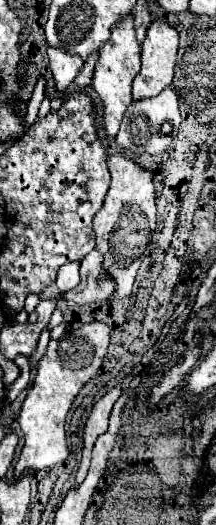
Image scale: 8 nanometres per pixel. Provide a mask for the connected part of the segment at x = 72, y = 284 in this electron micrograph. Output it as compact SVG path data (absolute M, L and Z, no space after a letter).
M70 262L70 264L64 264L60 270L58 270L58 278L56 278L56 284L58 288L64 292L64 290L72 290L80 284L80 274L78 274L78 268L80 268L80 262Z

